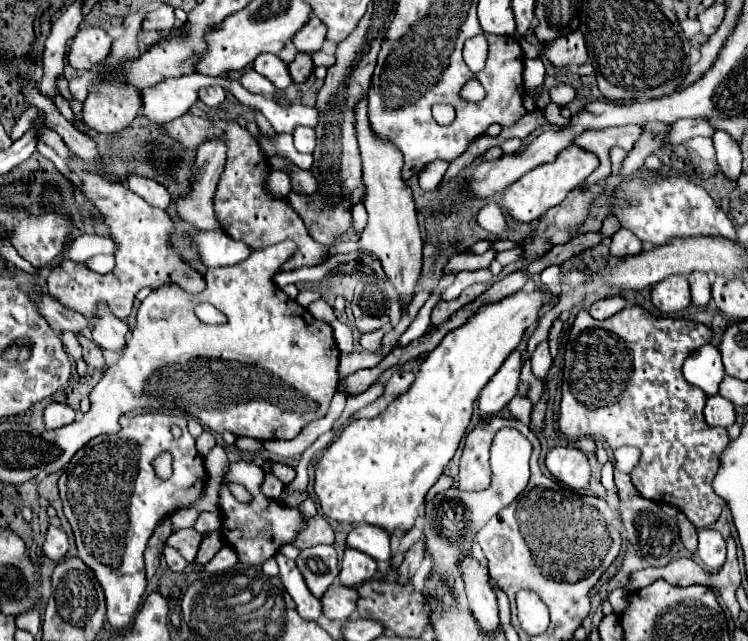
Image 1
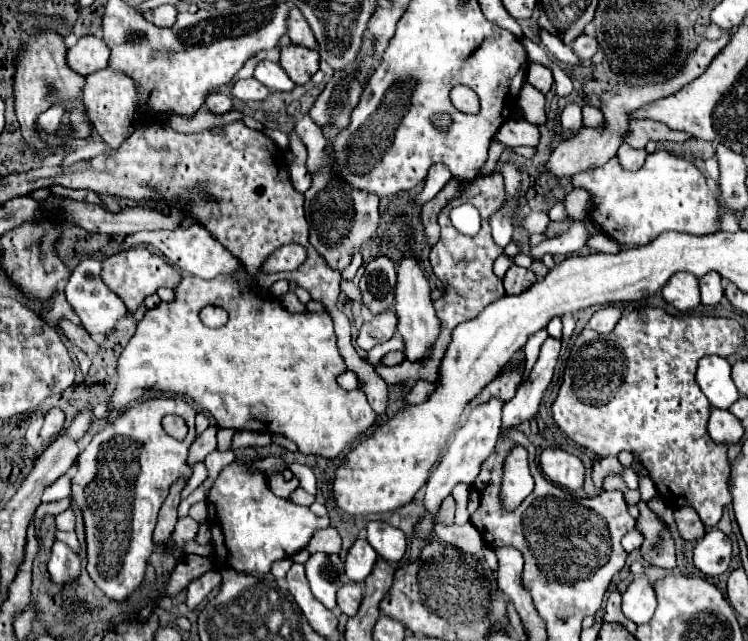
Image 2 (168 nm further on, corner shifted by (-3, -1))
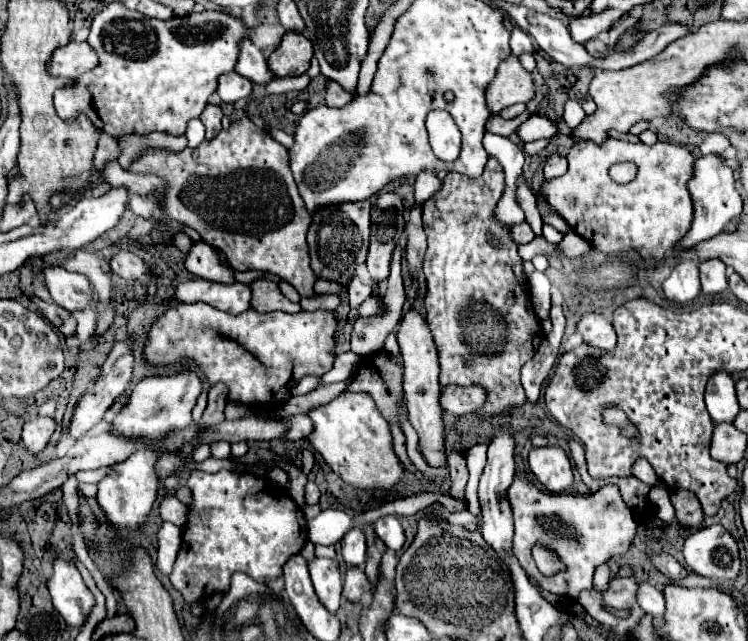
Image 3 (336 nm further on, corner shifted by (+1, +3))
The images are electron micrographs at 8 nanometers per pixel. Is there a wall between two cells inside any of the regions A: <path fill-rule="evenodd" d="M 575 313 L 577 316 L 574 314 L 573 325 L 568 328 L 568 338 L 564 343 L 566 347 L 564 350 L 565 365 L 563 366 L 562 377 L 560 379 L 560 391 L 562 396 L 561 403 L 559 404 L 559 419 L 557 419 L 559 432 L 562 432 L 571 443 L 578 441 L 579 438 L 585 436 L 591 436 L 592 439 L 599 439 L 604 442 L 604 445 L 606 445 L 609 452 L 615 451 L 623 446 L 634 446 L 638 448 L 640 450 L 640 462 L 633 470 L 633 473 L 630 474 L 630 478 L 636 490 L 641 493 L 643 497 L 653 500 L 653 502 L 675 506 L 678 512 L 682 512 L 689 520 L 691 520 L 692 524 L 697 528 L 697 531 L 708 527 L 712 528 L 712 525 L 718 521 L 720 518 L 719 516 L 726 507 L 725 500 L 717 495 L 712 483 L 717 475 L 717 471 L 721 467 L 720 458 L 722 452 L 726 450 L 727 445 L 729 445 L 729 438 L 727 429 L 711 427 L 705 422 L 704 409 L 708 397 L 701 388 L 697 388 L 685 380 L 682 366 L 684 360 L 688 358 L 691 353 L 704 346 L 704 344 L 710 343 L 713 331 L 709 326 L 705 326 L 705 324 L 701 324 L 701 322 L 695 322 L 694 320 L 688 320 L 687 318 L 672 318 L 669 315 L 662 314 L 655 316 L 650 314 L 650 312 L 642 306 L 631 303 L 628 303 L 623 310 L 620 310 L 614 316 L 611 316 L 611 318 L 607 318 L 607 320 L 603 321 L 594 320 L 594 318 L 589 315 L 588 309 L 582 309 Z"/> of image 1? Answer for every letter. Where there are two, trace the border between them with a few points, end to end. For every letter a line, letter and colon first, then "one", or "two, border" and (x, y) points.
A: one

